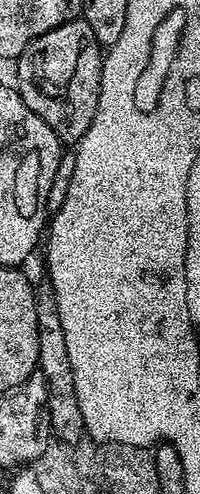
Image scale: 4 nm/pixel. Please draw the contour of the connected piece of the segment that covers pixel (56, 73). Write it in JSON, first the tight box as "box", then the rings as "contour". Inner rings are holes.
{"box":[16,17,103,144],"contour":[[[79,17],[39,36],[16,59],[17,93],[63,144],[77,144],[93,122],[101,93],[103,54],[94,31]]]}

